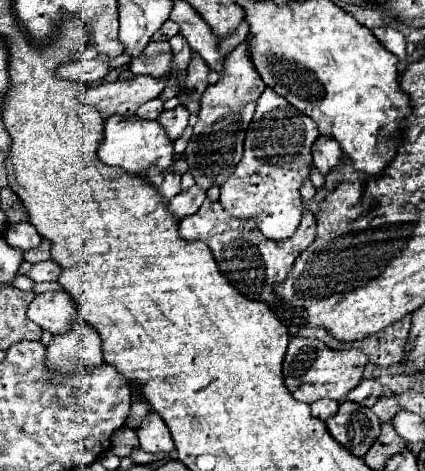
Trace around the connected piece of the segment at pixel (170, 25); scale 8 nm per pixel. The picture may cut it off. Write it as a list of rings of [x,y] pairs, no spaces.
[[[169,20],[153,34],[153,40],[171,40],[175,34],[179,34],[179,26],[173,20]]]

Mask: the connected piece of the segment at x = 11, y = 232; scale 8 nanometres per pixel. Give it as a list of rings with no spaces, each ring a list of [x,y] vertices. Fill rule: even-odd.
[[[17,222],[17,224],[9,224],[5,230],[5,240],[9,246],[19,248],[19,250],[31,250],[37,248],[41,242],[39,232],[35,230],[33,224],[29,222]]]

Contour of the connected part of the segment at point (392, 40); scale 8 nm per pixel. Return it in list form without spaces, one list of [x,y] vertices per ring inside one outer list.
[[[383,26],[383,28],[375,28],[373,34],[375,34],[375,38],[377,38],[391,54],[399,56],[401,60],[407,58],[407,54],[405,54],[405,38],[403,38],[403,34],[401,34],[399,30],[389,28],[389,26]]]

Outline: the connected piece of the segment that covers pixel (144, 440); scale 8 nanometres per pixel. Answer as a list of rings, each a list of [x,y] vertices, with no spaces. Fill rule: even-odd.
[[[151,412],[145,418],[145,422],[141,422],[141,426],[137,430],[137,438],[139,438],[141,448],[145,452],[167,452],[167,454],[171,454],[175,450],[171,432],[157,412]]]

